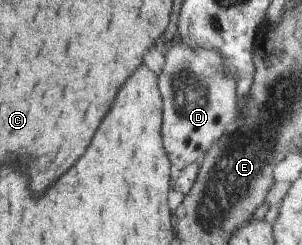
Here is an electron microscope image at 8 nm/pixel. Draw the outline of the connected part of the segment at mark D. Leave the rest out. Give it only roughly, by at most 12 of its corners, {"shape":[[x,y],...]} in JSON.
{"shape":[[176,38],[156,73],[172,173],[240,113],[223,56]]}

